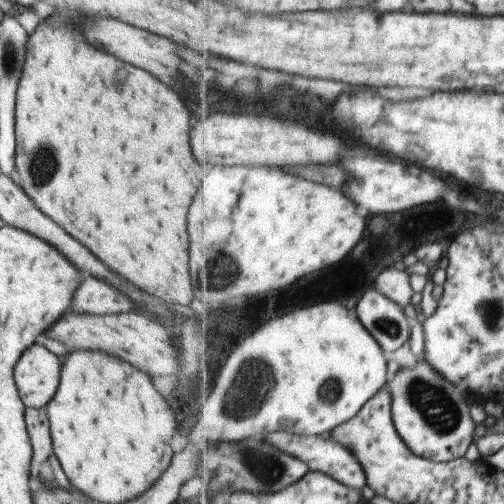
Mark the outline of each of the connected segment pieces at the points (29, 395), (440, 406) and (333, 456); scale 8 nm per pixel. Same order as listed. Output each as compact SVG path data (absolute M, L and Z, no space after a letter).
M34 344L14 366L14 380L24 406L42 408L58 390L61 363L57 355Z
M424 358L416 368L401 369L389 388L395 398L396 426L416 456L448 462L468 454L478 432L478 424L472 418L472 404L428 360Z
M276 431L276 434L268 434L268 442L272 446L296 456L296 458L301 458L302 462L307 462L311 471L332 475L346 486L351 486L356 490L364 490L369 485L368 473L366 468L362 466L362 462L358 460L358 456L348 446L332 440L331 437L322 438L322 436L298 435L290 431Z

